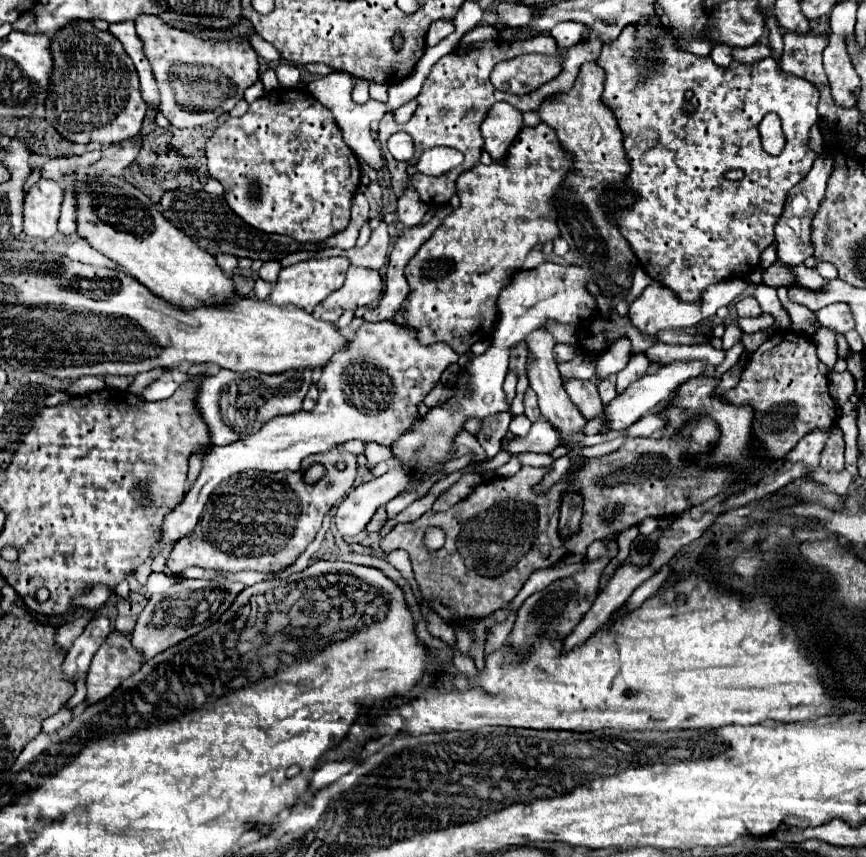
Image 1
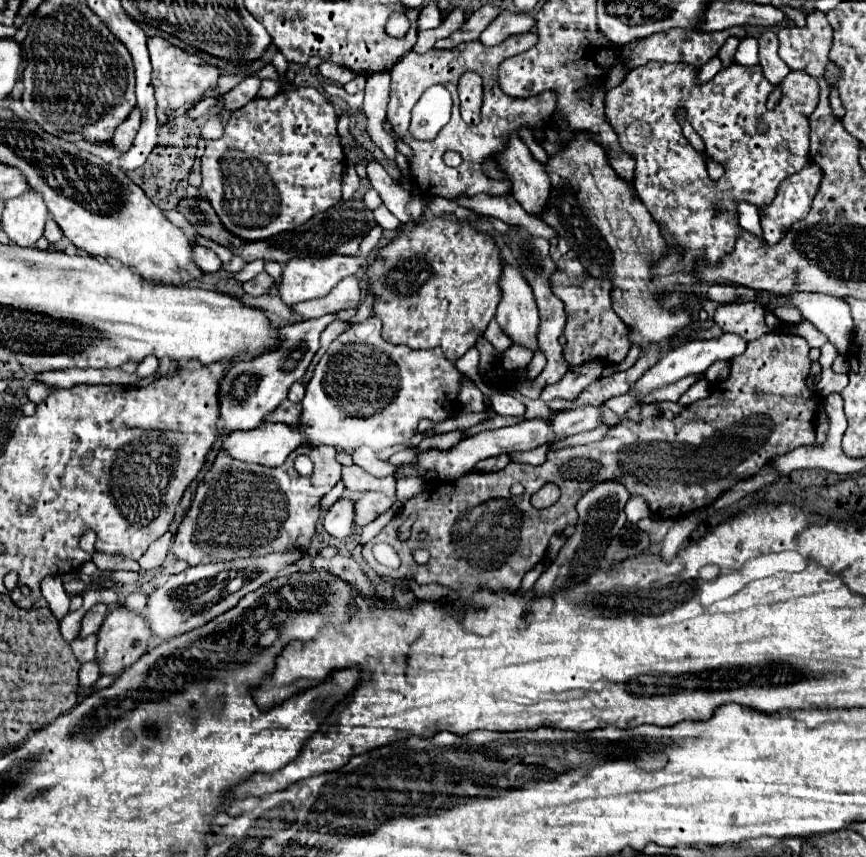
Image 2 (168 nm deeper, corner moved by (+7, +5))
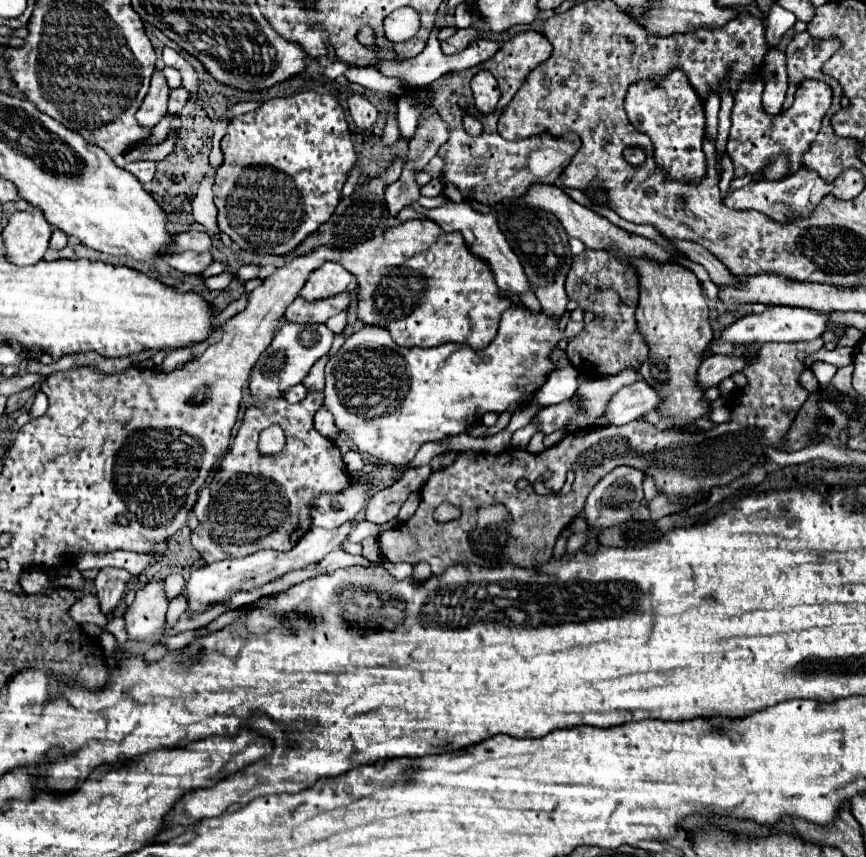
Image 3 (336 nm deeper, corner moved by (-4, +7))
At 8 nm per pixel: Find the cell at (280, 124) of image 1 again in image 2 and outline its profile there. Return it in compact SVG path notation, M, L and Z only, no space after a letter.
M316 89L280 91L270 99L256 97L232 111L220 139L208 141L202 157L202 181L206 197L222 219L224 227L242 239L266 239L306 223L310 217L328 211L342 201L342 173L346 169L344 149L336 131L334 107Z

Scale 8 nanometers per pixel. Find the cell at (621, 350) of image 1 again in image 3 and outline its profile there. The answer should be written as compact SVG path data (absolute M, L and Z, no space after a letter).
M463 201L463 203L449 203L449 205L443 205L443 207L437 207L437 209L429 209L429 211L425 211L423 207L419 207L417 203L413 203L411 207L415 207L417 211L427 213L429 219L435 221L437 225L441 225L441 229L445 229L447 233L459 231L465 237L465 245L469 245L469 251L475 257L481 257L483 261L489 261L489 269L493 269L493 277L495 277L499 289L513 291L515 295L519 295L523 291L531 291L529 281L527 281L527 277L525 277L525 273L521 269L521 263L519 263L517 255L513 253L513 249L509 247L505 235L497 227L495 215L481 213L481 211L473 209L467 201Z

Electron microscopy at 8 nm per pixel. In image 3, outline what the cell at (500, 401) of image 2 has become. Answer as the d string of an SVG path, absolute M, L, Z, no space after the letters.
M571 363L565 367L555 369L547 383L539 389L539 403L543 405L555 405L561 401L569 401L579 387L579 371L573 369Z

